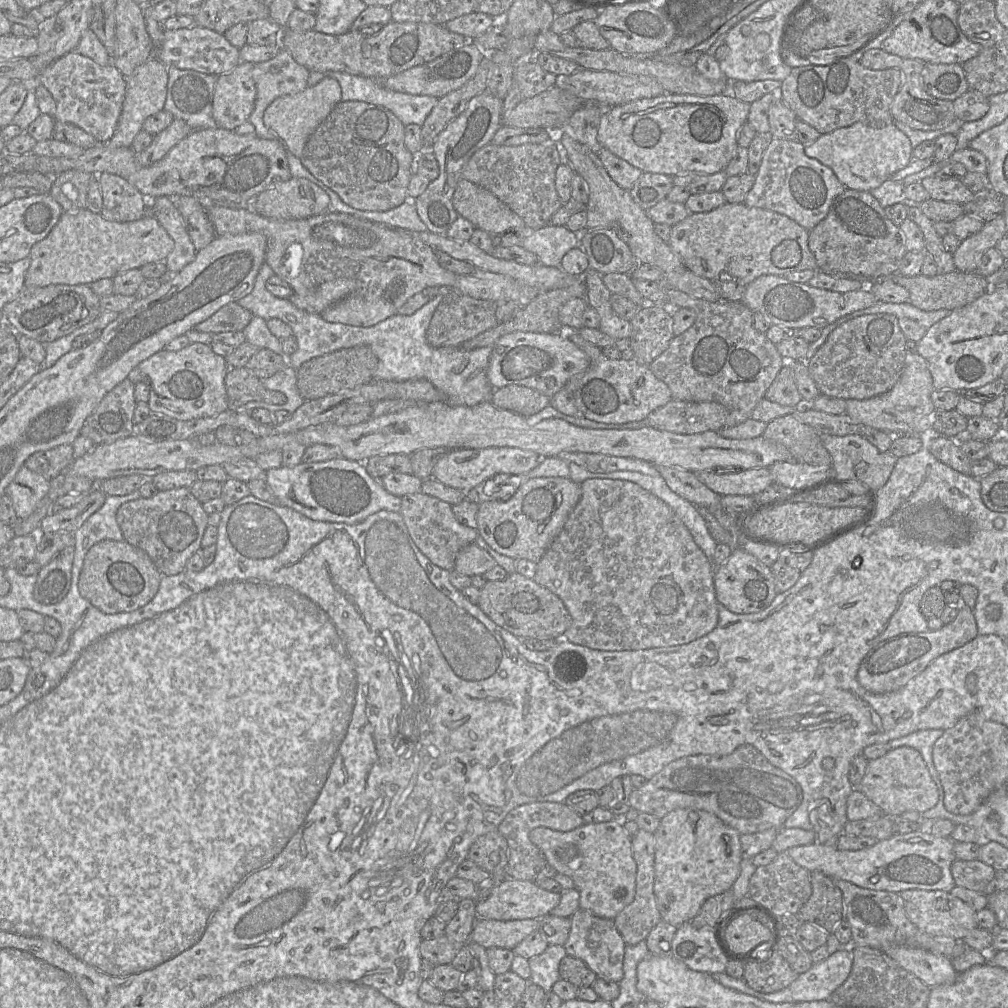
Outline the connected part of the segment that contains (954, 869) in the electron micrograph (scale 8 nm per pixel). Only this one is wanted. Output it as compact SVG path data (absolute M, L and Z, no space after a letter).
M956 859L951 865L951 873L956 886L983 893L994 878L996 870L978 859Z

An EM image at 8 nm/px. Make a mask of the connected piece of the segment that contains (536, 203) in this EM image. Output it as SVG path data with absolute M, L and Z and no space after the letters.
M555 142L525 144L516 147L496 146L490 143L468 160L462 169L461 178L490 191L516 213L528 229L536 231L547 226L552 216L564 205L555 188L556 171L562 162L563 151Z

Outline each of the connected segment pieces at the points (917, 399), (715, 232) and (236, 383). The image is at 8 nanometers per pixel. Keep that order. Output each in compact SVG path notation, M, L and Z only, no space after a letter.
M907 353L900 379L888 392L870 399L846 401L846 414L854 422L887 432L892 436L927 437L932 432L935 407L931 400L933 379L927 361L918 353Z
M725 203L705 213L689 214L671 228L668 242L683 266L709 280L733 279L747 286L762 275L786 277L804 270L818 270L809 246L809 231L789 217L743 203Z
M246 367L229 369L225 376L225 387L229 409L240 411L241 407L251 401L264 401L269 404L284 404L285 395L268 390L251 370Z

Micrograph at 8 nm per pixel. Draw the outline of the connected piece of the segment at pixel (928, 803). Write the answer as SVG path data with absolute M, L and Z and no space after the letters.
M901 746L884 756L868 761L868 766L858 788L868 799L879 806L884 815L898 818L903 812L919 813L936 806L939 793L921 753L911 747Z

